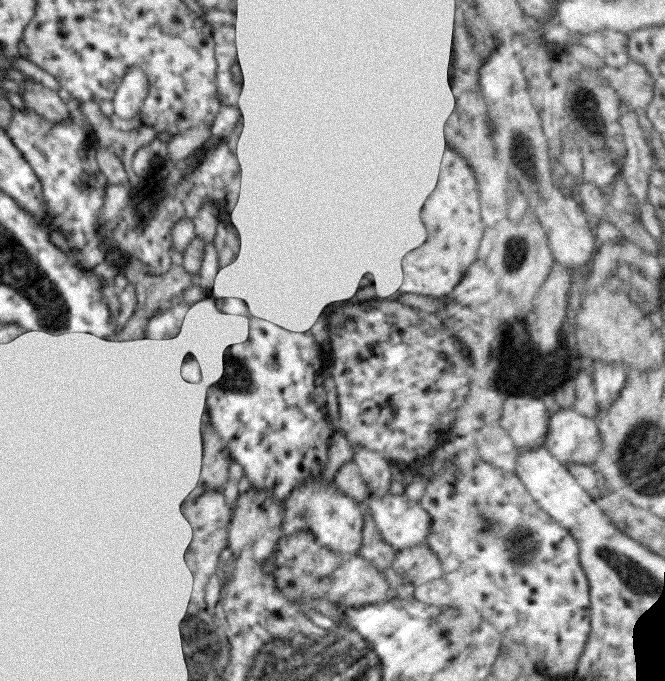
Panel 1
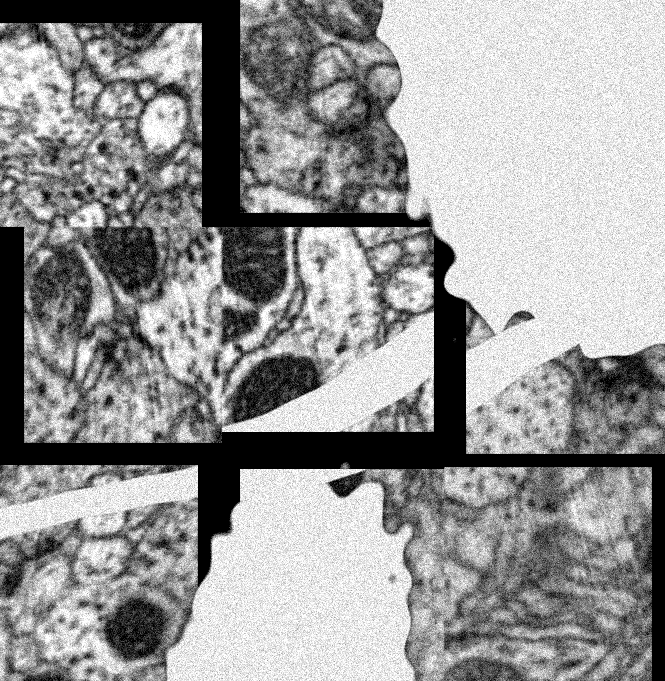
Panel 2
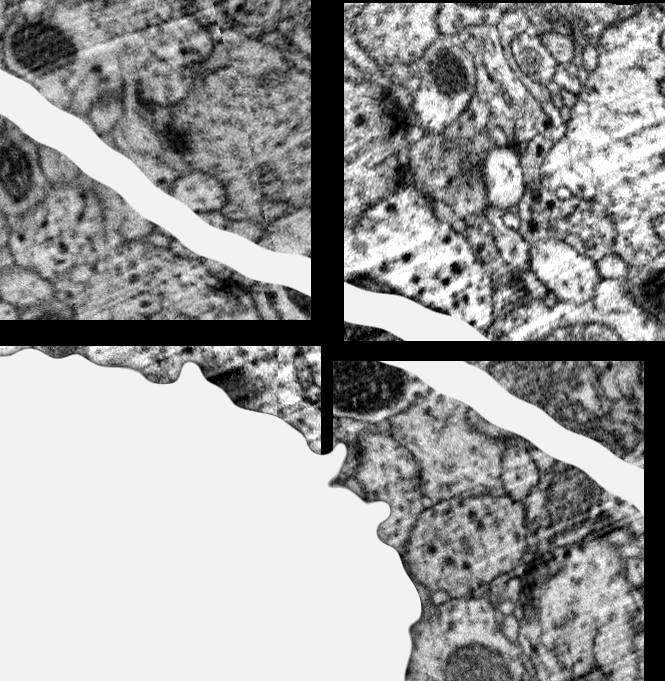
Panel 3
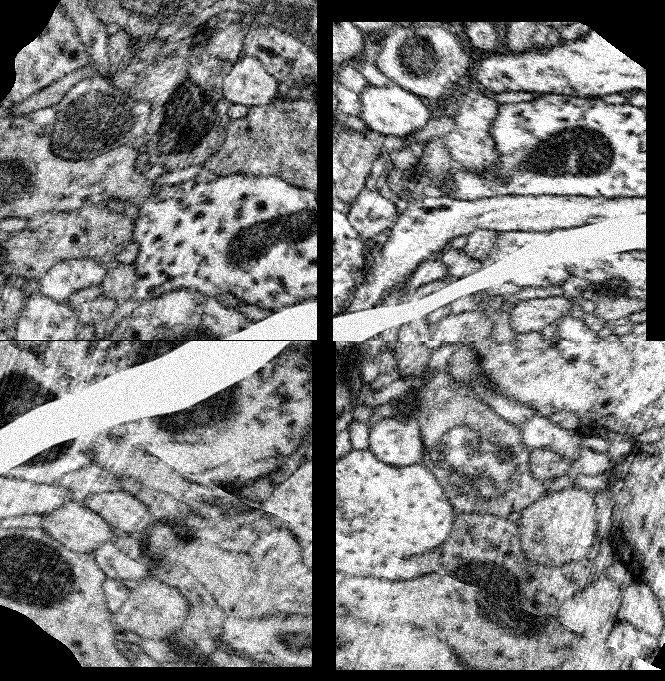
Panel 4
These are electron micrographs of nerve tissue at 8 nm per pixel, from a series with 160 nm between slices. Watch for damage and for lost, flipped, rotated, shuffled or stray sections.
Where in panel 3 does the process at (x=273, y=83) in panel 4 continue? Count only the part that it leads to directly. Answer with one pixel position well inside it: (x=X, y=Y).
(x=505, y=181)

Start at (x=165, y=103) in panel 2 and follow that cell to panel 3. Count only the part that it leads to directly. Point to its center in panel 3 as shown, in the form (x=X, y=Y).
(x=570, y=276)

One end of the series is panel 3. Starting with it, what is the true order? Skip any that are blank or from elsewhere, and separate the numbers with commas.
3, 2, 4, 1

